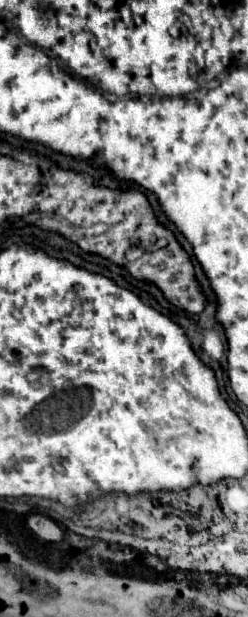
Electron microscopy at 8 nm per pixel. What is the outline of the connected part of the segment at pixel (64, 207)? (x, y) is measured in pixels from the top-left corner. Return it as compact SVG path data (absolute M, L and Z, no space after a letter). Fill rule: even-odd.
M53 167L50 186L34 196L34 211L46 213L43 230L62 232L82 250L100 254L114 264L124 266L134 278L156 284L168 302L188 312L202 312L206 298L194 274L194 264L176 240L174 232L158 222L154 208L140 190L112 190L98 186L86 172ZM58 209L58 210L57 210Z

